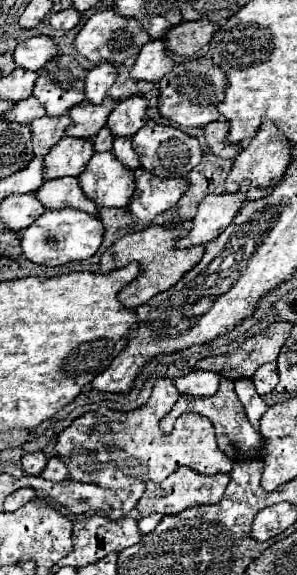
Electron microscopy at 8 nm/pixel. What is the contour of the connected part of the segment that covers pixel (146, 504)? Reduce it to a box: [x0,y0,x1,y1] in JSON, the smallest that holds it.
[136,466,230,516]

